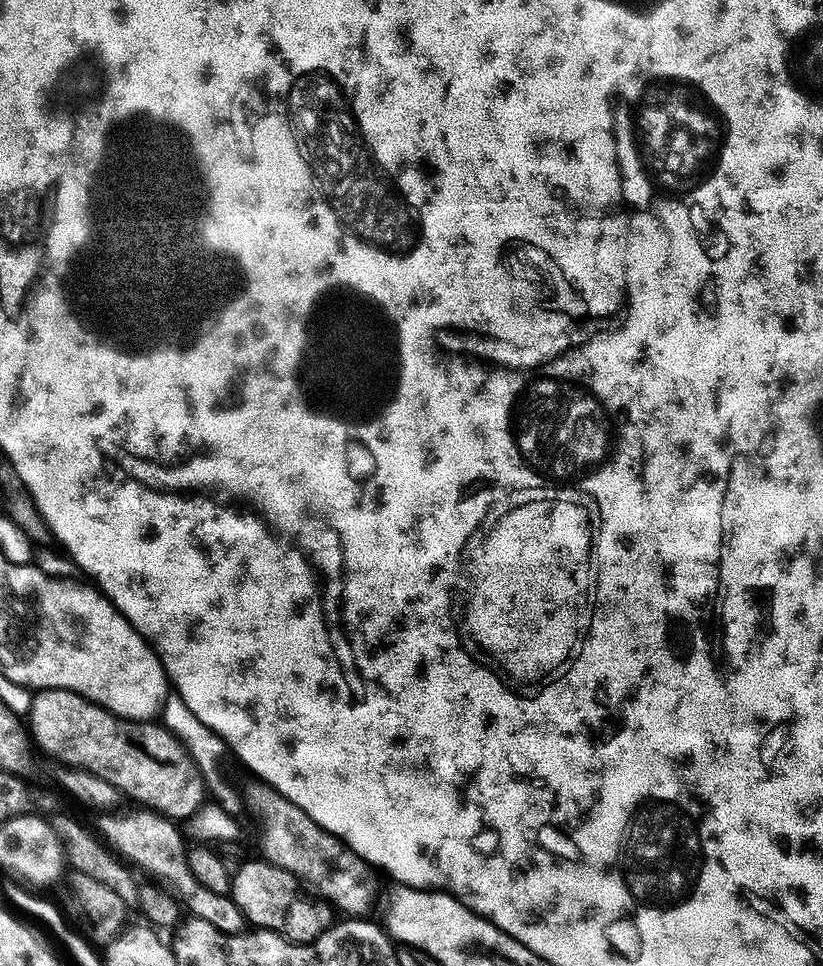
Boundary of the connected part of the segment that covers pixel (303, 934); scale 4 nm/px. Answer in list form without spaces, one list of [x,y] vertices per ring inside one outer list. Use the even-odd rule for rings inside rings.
[[[266,858],[248,860],[240,869],[232,872],[230,900],[249,920],[249,925],[265,932],[276,932],[294,944],[310,944],[318,939],[334,923],[334,908],[328,900],[316,898],[312,901],[304,891],[305,885],[293,872],[287,872]]]

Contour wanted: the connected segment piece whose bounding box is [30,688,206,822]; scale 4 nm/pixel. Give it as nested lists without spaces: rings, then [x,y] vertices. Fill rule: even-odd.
[[[65,688],[37,691],[32,697],[31,716],[32,732],[46,751],[62,760],[63,765],[84,768],[90,774],[98,774],[98,778],[106,778],[106,782],[110,782],[110,786],[117,788],[125,797],[137,800],[137,805],[159,812],[173,822],[181,822],[187,816],[188,819],[195,817],[196,811],[206,803],[205,777],[200,775],[199,766],[192,760],[183,742],[163,723],[127,720]]]

